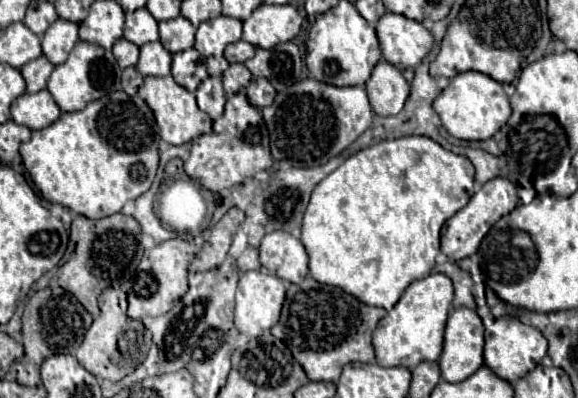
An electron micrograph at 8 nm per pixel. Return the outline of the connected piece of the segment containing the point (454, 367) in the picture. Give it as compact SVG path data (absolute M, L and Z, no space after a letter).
M455 308L447 320L445 346L439 358L447 382L463 382L483 364L483 322L471 308Z

